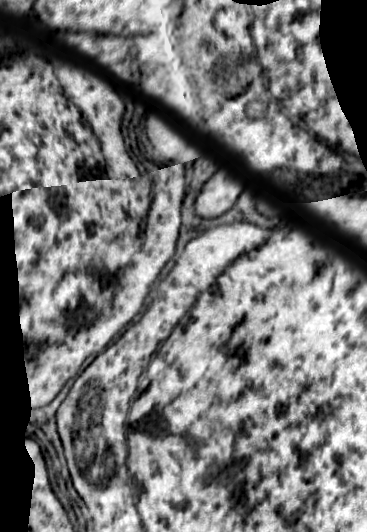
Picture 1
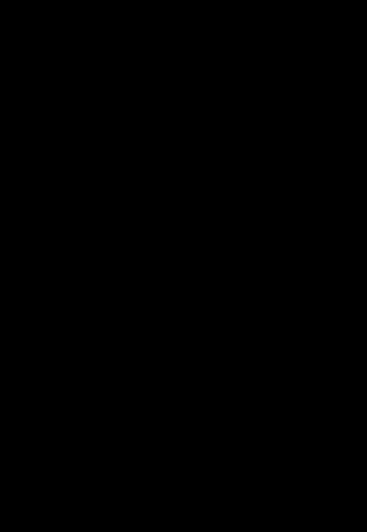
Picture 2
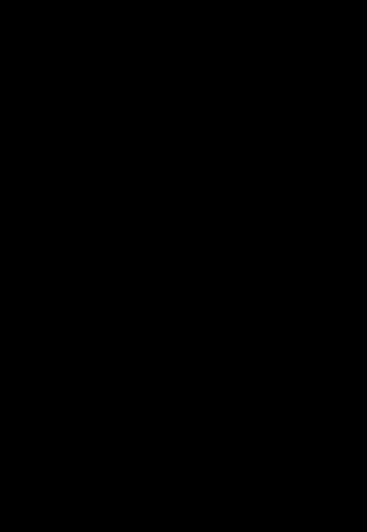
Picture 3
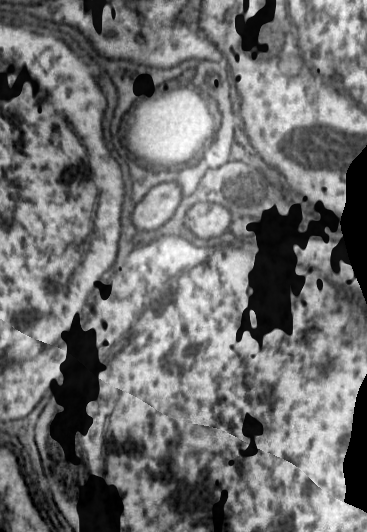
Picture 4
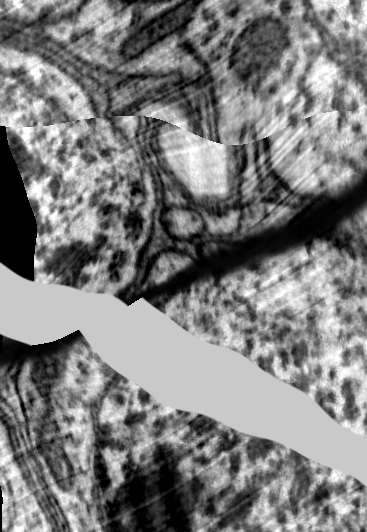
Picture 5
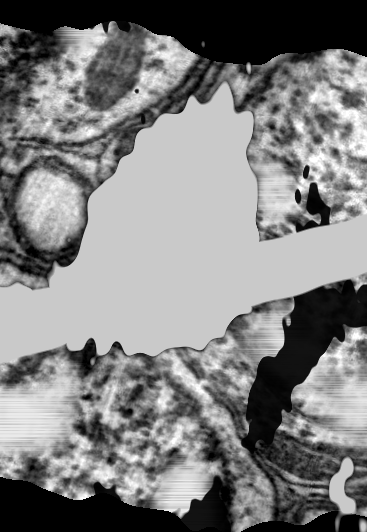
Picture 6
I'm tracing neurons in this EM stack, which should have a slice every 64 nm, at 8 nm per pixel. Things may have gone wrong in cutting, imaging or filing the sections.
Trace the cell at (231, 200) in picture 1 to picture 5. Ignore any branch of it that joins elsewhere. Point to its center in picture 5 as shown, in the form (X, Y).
(181, 224)

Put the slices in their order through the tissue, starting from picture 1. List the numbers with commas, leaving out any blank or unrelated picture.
1, 4, 6, 5

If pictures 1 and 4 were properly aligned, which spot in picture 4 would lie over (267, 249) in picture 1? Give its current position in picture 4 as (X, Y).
(208, 266)

